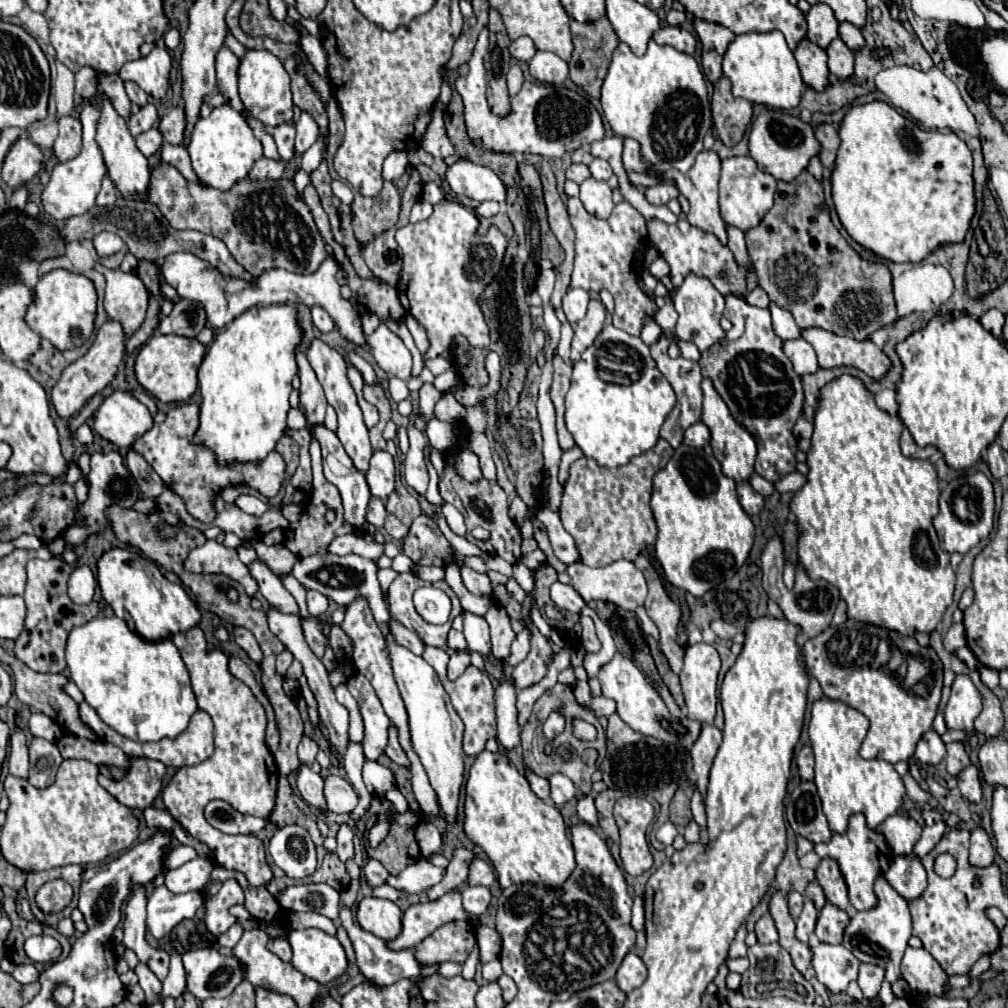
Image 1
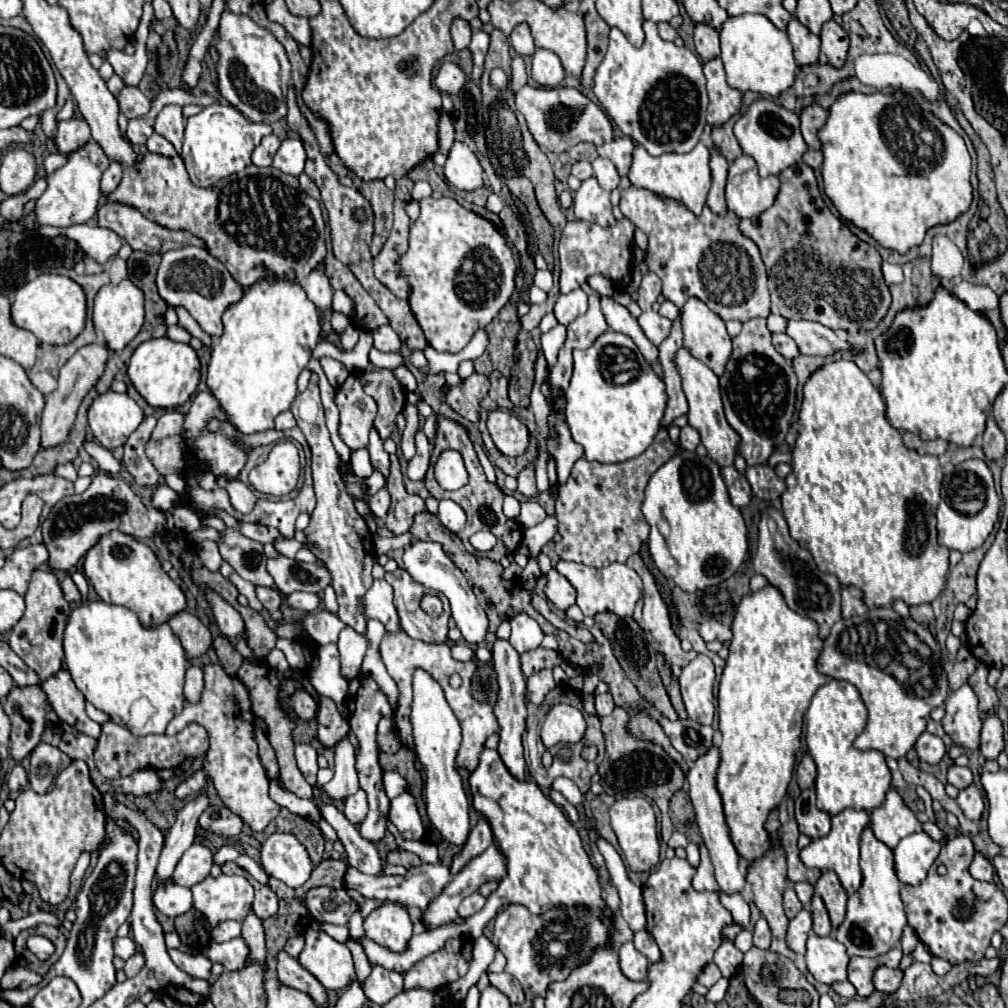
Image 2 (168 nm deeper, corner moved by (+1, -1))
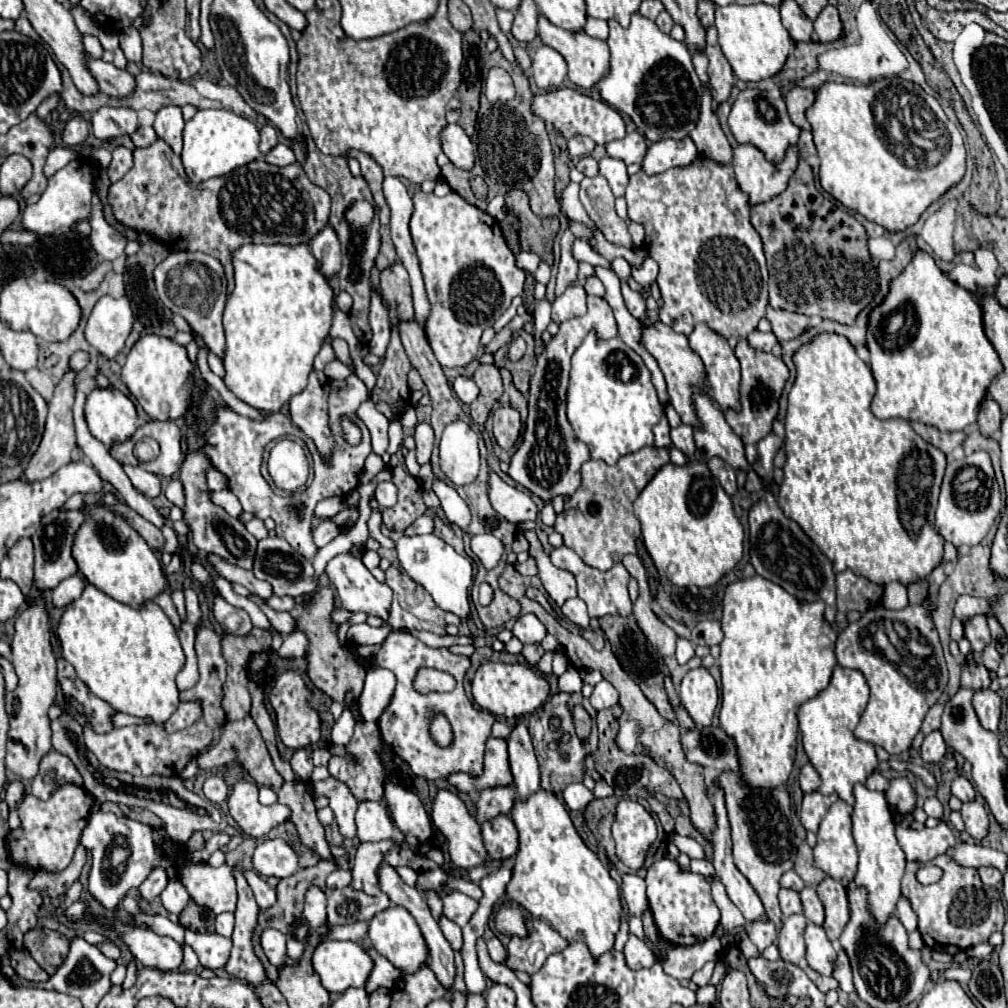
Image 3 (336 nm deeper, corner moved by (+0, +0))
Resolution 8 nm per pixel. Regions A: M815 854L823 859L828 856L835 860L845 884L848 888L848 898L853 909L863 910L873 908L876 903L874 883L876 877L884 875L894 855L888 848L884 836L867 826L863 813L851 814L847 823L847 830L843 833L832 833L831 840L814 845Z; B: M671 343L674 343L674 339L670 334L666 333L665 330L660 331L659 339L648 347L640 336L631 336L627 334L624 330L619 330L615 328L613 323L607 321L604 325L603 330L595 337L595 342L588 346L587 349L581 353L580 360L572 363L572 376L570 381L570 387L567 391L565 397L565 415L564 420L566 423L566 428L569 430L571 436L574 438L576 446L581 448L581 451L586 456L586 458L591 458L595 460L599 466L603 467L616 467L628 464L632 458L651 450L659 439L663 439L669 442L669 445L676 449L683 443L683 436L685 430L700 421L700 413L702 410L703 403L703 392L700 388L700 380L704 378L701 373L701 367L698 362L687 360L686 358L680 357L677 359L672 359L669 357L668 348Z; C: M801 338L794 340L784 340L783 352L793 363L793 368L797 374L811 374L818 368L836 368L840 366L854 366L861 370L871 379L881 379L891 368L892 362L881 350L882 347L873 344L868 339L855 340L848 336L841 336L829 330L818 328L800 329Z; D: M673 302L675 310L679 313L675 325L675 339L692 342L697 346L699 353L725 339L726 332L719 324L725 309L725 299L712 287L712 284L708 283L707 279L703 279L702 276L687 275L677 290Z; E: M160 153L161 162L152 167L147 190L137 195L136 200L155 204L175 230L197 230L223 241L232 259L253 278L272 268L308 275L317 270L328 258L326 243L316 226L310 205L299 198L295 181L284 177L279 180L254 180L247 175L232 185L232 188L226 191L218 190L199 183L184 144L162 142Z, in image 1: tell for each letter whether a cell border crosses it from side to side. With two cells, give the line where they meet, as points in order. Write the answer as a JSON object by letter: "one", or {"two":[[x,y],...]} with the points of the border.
{"A":"one","B":{"two":[[648,347],[655,366],[672,387],[675,394],[674,405],[659,428],[660,438]]},"C":{"two":[[801,338],[814,350],[820,366]]},"D":"one","E":{"two":[[161,161],[170,163],[188,180],[198,183]]}}

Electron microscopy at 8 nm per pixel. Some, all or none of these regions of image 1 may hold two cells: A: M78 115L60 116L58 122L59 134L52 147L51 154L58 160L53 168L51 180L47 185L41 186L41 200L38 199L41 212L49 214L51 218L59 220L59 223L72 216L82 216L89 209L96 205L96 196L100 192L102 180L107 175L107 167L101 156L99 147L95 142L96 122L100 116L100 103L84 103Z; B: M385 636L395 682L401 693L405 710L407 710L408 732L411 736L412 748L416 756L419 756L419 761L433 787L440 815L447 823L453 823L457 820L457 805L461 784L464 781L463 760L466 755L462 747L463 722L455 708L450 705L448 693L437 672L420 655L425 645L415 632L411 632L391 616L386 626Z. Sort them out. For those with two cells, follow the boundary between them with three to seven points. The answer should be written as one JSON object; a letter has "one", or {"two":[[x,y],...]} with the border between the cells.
{"A":{"two":[[78,115],[81,125],[80,150],[72,158],[58,162]]},"B":{"two":[[387,629],[397,644],[419,655]]}}

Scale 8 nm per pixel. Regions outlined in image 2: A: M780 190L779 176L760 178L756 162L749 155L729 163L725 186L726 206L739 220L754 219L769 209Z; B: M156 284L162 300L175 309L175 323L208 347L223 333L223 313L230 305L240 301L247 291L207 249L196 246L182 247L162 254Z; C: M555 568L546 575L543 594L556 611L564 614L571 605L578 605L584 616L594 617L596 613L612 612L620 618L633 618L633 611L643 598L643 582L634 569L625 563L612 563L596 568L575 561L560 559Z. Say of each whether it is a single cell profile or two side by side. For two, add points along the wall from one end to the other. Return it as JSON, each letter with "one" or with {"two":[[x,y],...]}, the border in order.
{"A":"one","B":{"two":[[173,307],[177,305],[184,307],[197,324],[213,339]]},"C":{"two":[[554,568],[569,582],[576,592],[575,603]]}}

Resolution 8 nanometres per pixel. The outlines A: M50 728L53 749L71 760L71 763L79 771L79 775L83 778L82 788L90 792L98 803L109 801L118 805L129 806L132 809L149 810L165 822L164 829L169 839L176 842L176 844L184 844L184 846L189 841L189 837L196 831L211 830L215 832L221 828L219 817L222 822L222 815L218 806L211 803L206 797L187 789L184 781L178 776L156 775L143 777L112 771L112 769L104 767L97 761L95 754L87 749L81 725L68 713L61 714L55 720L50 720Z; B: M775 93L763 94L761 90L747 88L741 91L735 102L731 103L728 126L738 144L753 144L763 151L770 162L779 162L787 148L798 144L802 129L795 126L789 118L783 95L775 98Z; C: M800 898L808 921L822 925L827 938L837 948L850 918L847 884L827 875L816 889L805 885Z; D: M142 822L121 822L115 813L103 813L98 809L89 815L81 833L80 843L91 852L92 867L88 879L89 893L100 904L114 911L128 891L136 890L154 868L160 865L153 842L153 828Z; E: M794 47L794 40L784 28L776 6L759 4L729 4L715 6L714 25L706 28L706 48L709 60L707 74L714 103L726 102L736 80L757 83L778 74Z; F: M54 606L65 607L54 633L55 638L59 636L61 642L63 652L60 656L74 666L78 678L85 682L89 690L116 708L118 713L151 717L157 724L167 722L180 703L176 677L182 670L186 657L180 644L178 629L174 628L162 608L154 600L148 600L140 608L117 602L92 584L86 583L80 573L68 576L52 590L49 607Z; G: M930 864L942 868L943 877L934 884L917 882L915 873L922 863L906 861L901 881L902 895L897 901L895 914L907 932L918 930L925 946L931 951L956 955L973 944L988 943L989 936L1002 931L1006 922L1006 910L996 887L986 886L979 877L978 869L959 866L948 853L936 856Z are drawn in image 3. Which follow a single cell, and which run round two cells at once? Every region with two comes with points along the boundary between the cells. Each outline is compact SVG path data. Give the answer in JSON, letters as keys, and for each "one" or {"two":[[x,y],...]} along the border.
{"A":"one","B":"one","C":{"two":[[816,889],[815,891],[823,906],[824,917],[822,925]]},"D":"one","E":{"two":[[714,24],[720,49],[736,79]]},"F":{"two":[[86,583],[82,593],[64,606]]},"G":{"two":[[902,895],[911,904],[917,917],[918,929]]}}

